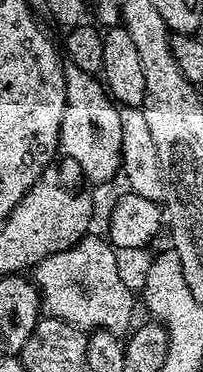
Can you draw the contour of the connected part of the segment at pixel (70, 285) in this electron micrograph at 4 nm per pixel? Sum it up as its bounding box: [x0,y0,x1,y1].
[33,237,132,337]

